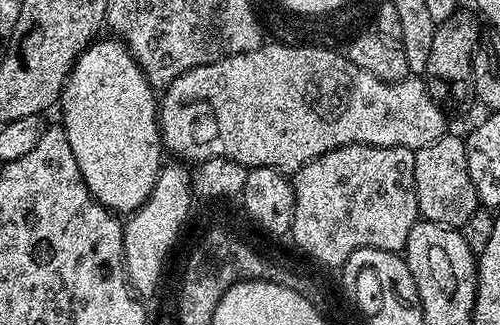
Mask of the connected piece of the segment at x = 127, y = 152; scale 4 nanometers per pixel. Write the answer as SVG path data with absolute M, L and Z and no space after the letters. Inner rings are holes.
M94 40L73 64L61 92L59 124L67 135L67 143L71 143L71 155L75 155L75 163L79 163L79 171L91 196L106 209L118 215L128 215L149 198L157 182L157 174L163 168L161 126L157 119L159 97L121 40L101 40Z

